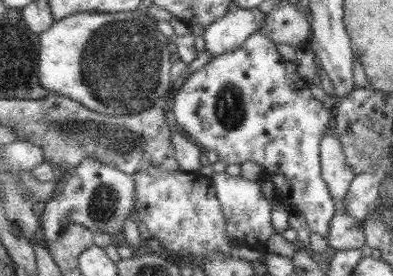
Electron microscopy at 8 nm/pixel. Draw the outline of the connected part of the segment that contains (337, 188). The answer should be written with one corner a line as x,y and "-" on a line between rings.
331,130
325,132
321,142
322,179
326,181
326,187
329,189
330,195
337,200
342,200
355,174
346,163
340,144

